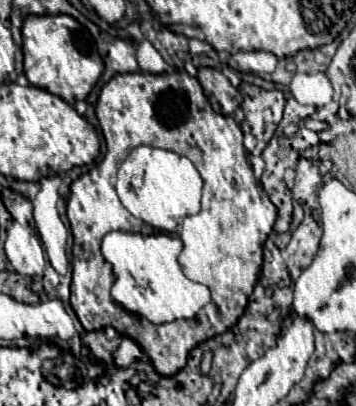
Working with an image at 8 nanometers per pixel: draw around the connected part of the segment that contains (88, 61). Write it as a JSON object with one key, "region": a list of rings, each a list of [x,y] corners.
{"region":[[[28,16],[22,26],[22,40],[24,74],[28,82],[60,96],[70,106],[74,106],[78,100],[86,100],[92,86],[104,72],[104,62],[96,50],[96,42],[72,16]]]}

